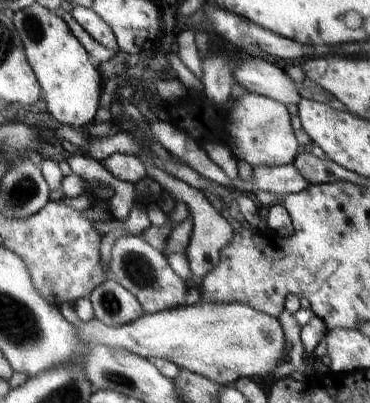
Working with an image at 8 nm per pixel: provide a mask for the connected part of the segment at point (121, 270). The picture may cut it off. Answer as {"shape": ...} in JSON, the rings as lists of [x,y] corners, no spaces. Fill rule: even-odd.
{"shape":[[[123,235],[117,239],[112,247],[108,272],[111,280],[117,281],[137,298],[145,315],[183,307],[187,298],[189,290],[187,282],[173,272],[165,254],[151,247],[143,236]]]}

